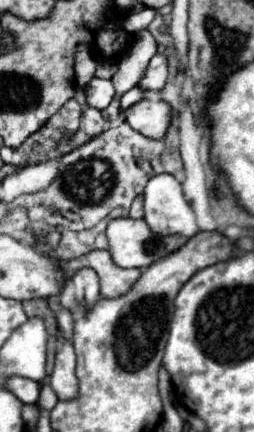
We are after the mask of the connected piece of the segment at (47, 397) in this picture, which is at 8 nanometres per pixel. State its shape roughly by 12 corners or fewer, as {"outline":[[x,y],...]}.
{"outline":[[46,383],[36,405],[50,411],[58,397]]}

